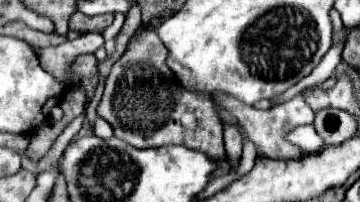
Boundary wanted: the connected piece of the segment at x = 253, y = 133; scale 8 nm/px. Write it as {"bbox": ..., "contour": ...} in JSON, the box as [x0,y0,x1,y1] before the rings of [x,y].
{"bbox":[216,92,314,158],"contour":[[[300,92],[292,100],[282,102],[270,110],[256,110],[252,106],[244,106],[242,102],[238,102],[234,98],[226,98],[224,94],[218,94],[216,102],[222,104],[226,110],[230,110],[238,118],[238,122],[244,126],[248,138],[254,142],[256,150],[260,154],[264,154],[266,158],[302,158],[302,150],[298,150],[298,146],[294,146],[292,142],[286,142],[286,134],[294,126],[300,126],[304,122],[314,120],[314,110],[310,110],[310,106],[306,102],[306,92]]]}

